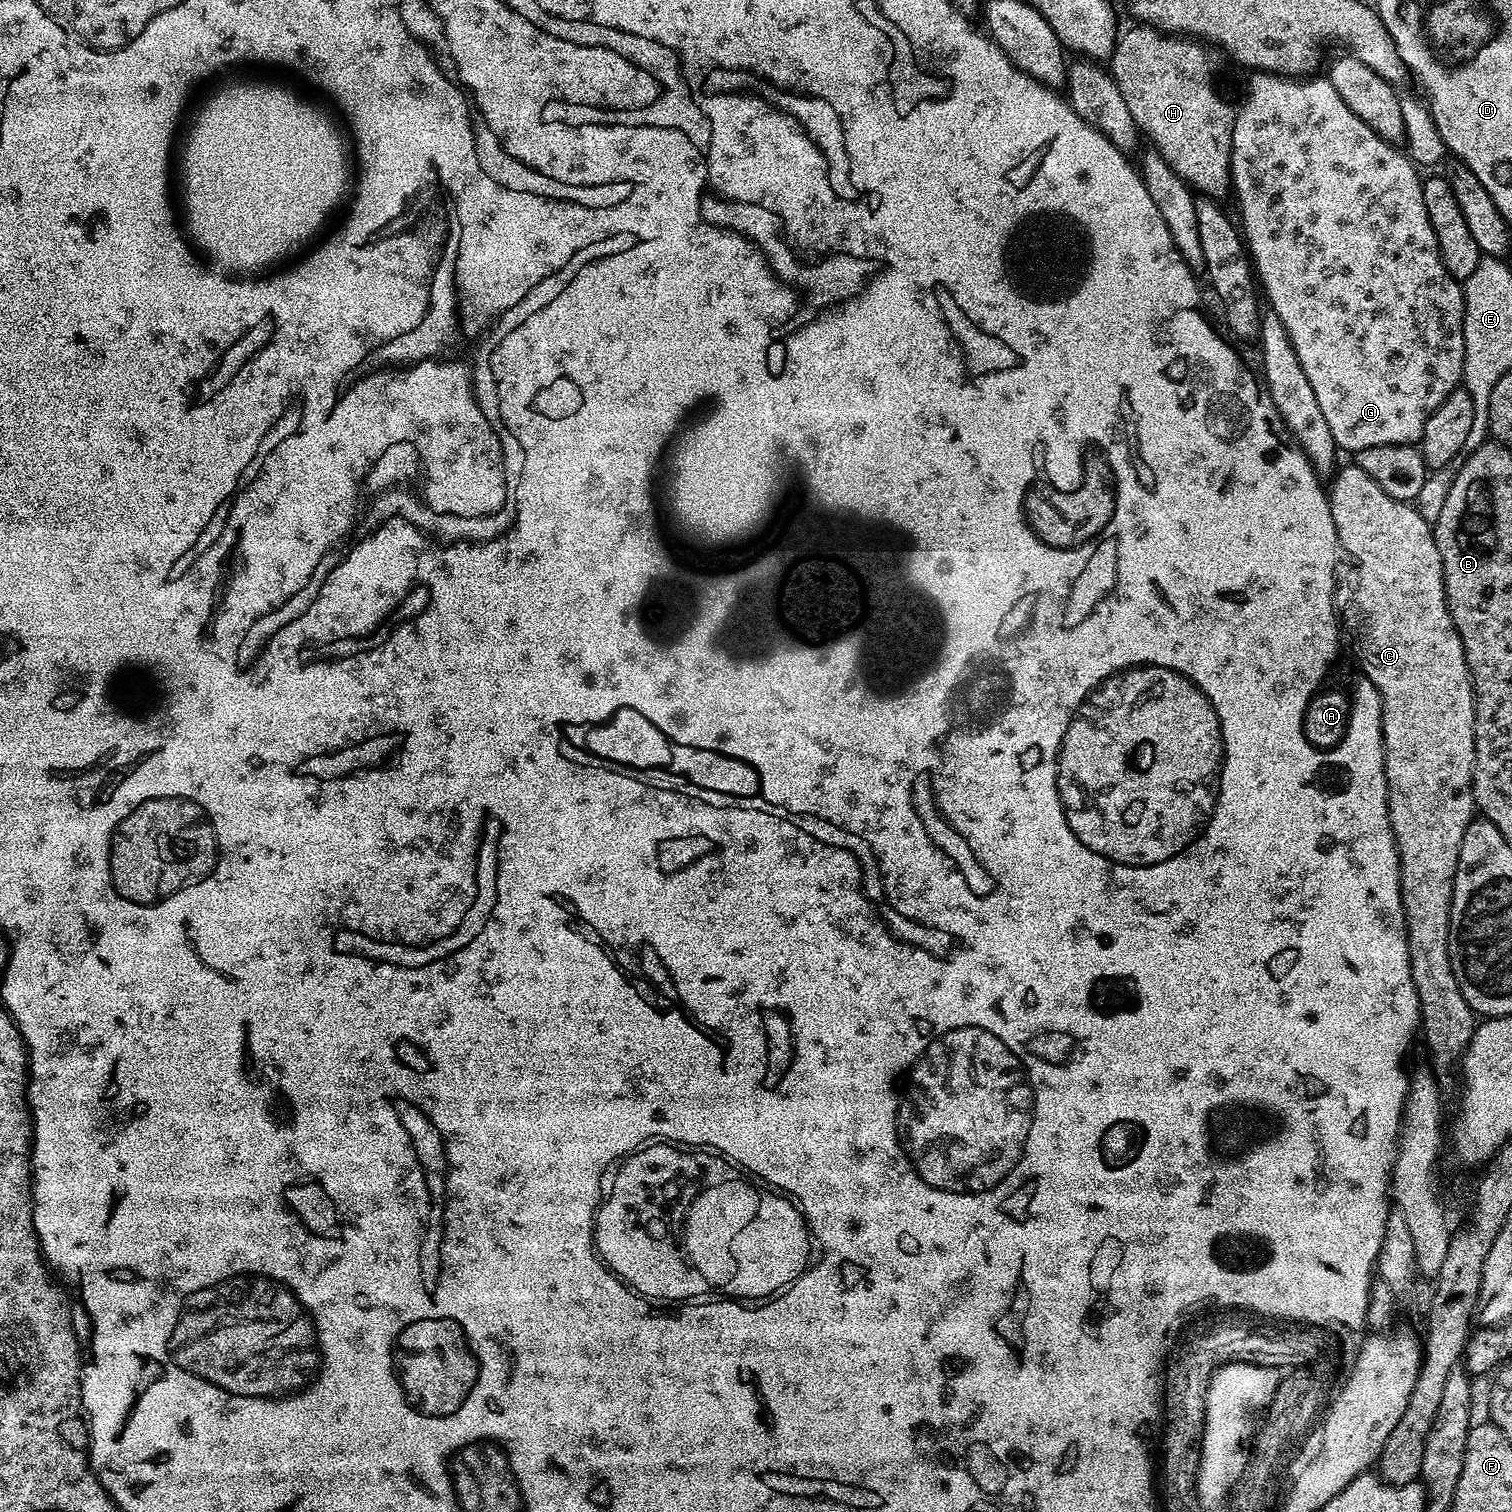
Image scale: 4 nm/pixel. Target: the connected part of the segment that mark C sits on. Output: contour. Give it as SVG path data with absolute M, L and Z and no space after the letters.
M1354 462L1348 464L1341 463L1335 469L1331 477L1328 501L1332 507L1332 517L1334 518L1334 530L1336 531L1336 542L1339 551L1348 559L1348 569L1341 571L1338 576L1338 587L1336 590L1335 605L1340 611L1341 619L1347 628L1346 632L1352 635L1352 640L1356 643L1356 656L1361 673L1370 678L1370 682L1380 692L1382 698L1382 738L1384 739L1384 769L1386 770L1386 782L1388 783L1388 813L1390 814L1390 826L1396 839L1396 848L1400 851L1400 893L1402 894L1402 906L1404 907L1404 917L1408 927L1408 949L1410 950L1410 968L1414 978L1414 986L1418 990L1418 1002L1420 1003L1420 1028L1424 1032L1424 1044L1428 1047L1428 1052L1432 1055L1430 1068L1435 1073L1439 1081L1439 1087L1457 1087L1458 1080L1452 1077L1452 1071L1457 1071L1458 1065L1464 1059L1464 1051L1472 1041L1472 1036L1476 1032L1478 1017L1472 1011L1471 1006L1462 998L1462 990L1458 986L1458 978L1452 969L1452 959L1448 943L1450 942L1450 906L1452 905L1452 887L1454 886L1454 874L1458 866L1458 850L1462 846L1462 836L1466 834L1466 828L1474 818L1477 811L1476 799L1472 783L1474 782L1474 770L1476 769L1476 695L1472 689L1472 675L1466 662L1466 654L1462 646L1462 638L1452 621L1452 615L1448 609L1448 595L1444 589L1444 567L1440 551L1436 545L1434 528L1431 523L1424 521L1424 516L1418 509L1412 508L1411 503L1403 500L1390 498L1366 470L1362 470Z

